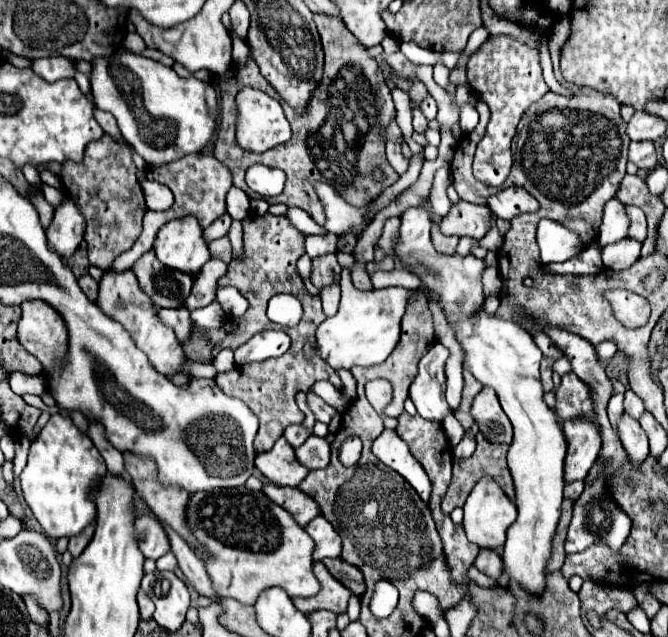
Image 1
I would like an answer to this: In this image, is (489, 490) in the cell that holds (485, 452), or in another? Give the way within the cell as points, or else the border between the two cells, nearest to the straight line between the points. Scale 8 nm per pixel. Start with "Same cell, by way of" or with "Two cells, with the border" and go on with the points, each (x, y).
Two cells, with the border (463, 507), (465, 499), (472, 491), (472, 488), (484, 476), (489, 475), (502, 487), (508, 498), (514, 501)

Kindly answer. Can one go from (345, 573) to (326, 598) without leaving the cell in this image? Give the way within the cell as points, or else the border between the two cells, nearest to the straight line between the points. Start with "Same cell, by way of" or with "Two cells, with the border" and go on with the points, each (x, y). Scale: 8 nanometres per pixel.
Two cells, with the border (322, 561), (328, 572), (340, 584), (351, 590), (353, 595)

